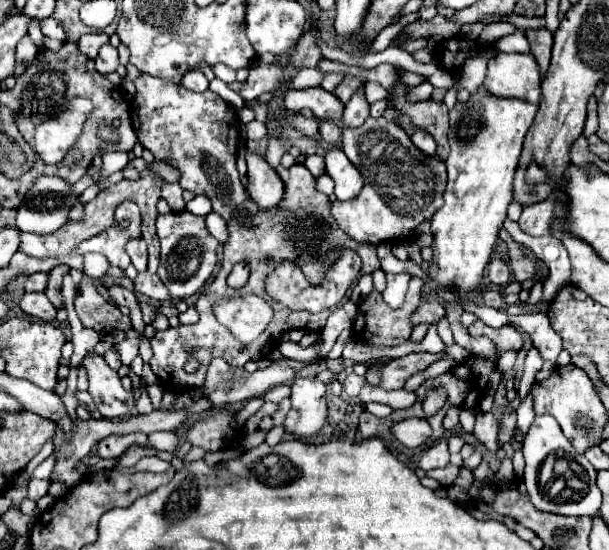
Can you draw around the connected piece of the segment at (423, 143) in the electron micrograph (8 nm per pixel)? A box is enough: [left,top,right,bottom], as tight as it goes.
[409,128,437,156]

